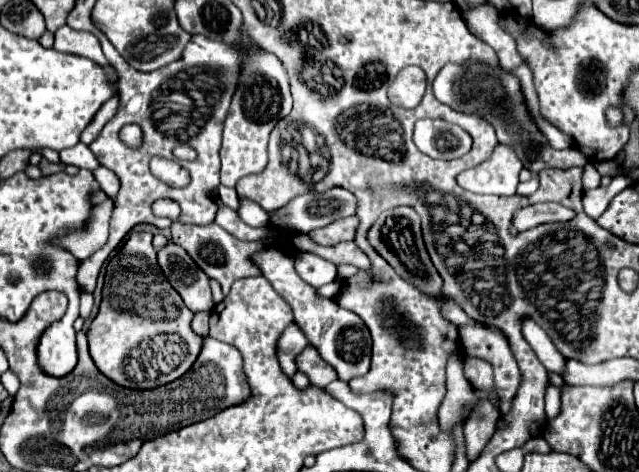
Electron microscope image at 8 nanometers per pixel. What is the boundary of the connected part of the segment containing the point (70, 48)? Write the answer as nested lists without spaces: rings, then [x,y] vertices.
[[[67,24],[54,33],[53,48],[63,53],[91,58],[93,62],[97,62],[101,66],[107,64],[97,37],[87,31],[74,30]]]

